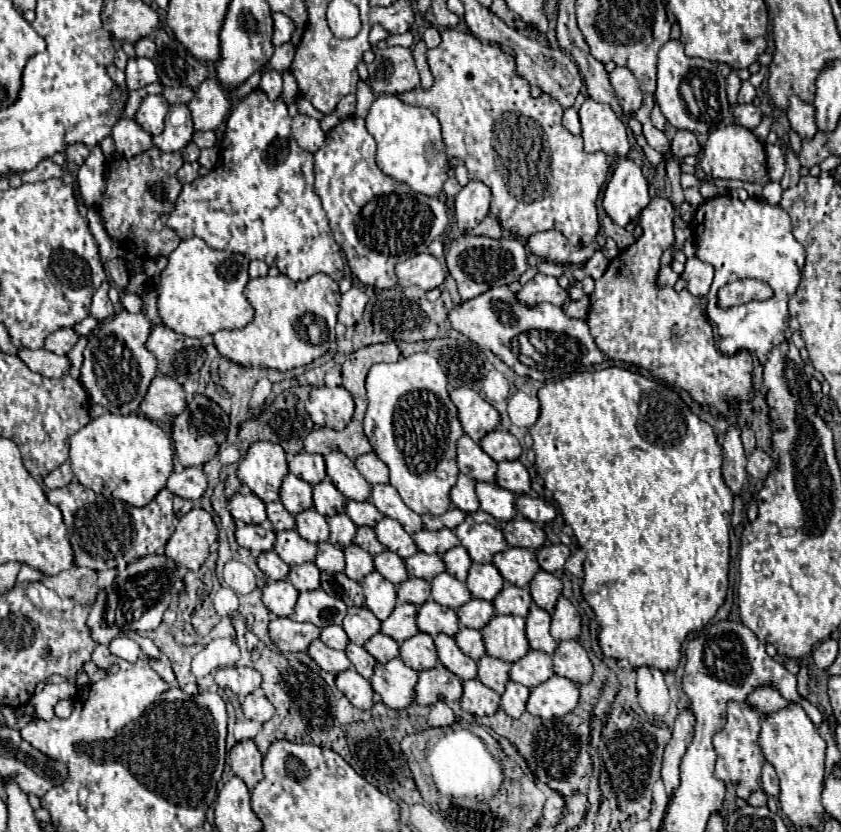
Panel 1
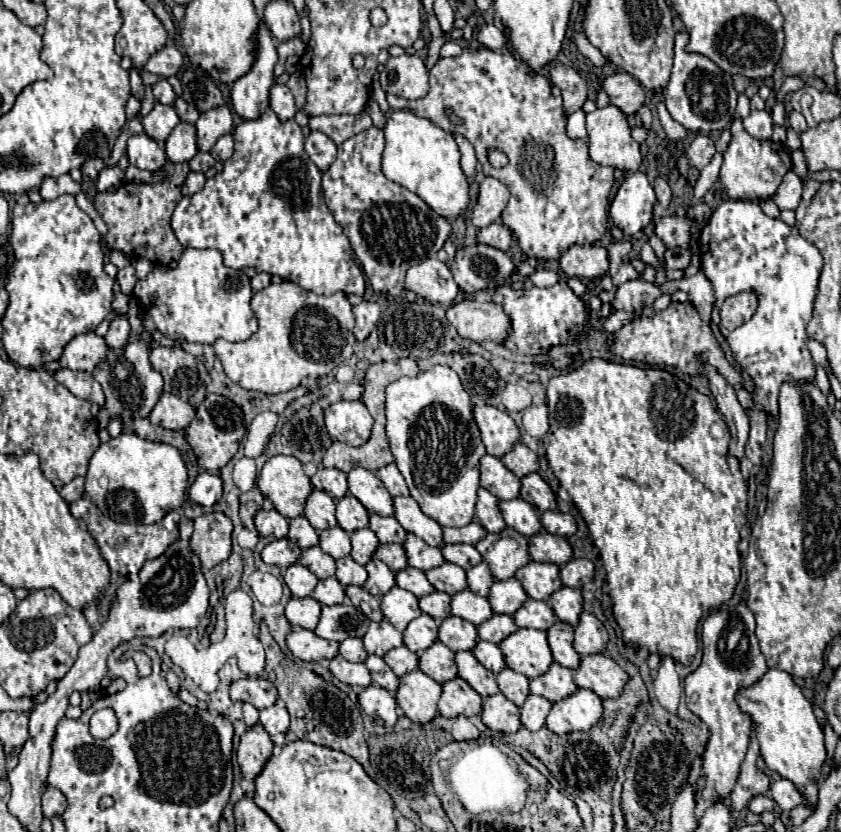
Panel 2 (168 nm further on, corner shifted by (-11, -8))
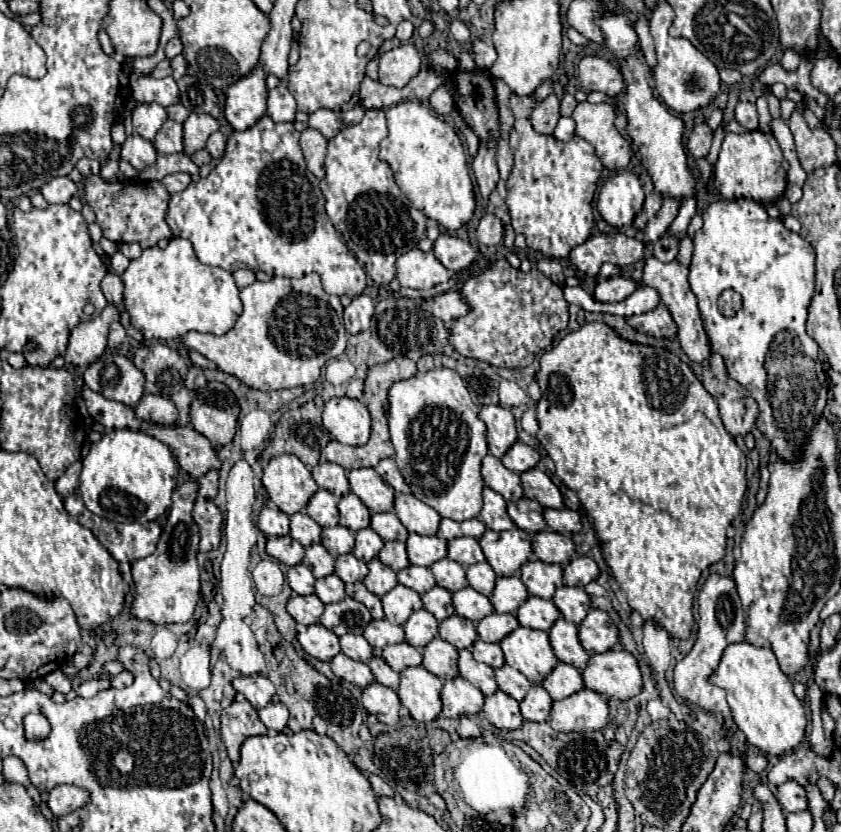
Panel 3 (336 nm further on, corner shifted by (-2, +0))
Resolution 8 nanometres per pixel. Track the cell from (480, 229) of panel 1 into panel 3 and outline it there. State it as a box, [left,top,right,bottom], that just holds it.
[477,214,503,246]

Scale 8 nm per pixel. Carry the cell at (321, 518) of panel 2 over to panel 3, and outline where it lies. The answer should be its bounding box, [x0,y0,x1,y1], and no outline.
[305,490,339,528]

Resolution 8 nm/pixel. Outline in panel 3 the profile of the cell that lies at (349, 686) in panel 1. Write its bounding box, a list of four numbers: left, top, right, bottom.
[361,682,401,726]

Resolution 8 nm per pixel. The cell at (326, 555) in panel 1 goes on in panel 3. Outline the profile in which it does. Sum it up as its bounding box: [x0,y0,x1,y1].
[335,554,369,582]

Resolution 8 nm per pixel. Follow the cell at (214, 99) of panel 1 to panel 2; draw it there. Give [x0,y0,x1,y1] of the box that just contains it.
[196,104,234,152]

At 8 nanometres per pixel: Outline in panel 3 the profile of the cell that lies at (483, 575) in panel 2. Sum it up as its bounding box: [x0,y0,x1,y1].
[467,562,497,596]

